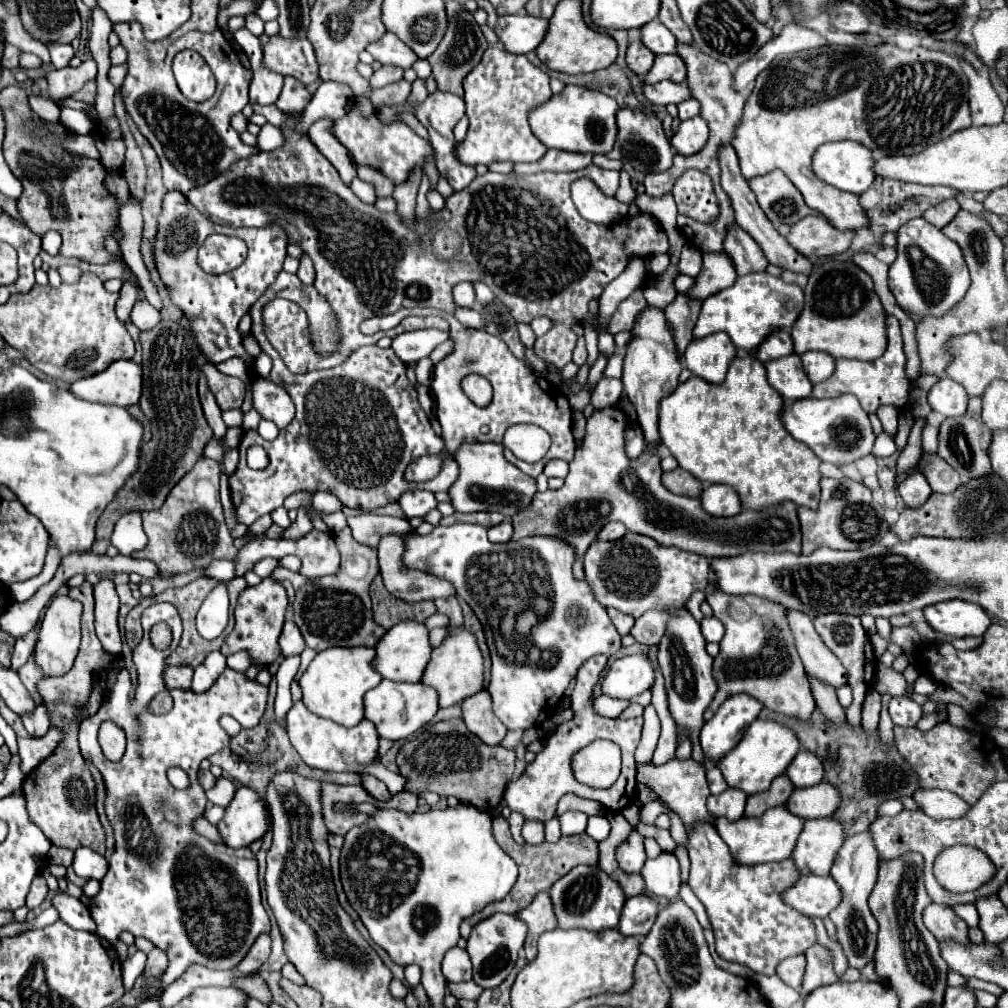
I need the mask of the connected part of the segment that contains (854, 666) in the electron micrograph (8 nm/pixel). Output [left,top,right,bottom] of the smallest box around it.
[814,613,876,727]

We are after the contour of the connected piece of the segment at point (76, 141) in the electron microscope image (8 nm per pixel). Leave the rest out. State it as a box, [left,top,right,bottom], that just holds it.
[64,135,100,159]

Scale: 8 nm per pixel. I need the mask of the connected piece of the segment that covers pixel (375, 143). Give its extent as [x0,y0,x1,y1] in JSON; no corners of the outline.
[332,107,434,185]

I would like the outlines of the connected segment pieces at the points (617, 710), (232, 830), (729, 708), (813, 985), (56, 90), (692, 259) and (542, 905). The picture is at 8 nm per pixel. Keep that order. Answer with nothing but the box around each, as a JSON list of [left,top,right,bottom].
[[596,695,630,717],[218,787,268,849],[700,693,762,763],[802,945,838,997],[46,59,96,103],[678,243,702,277],[518,891,558,961]]

